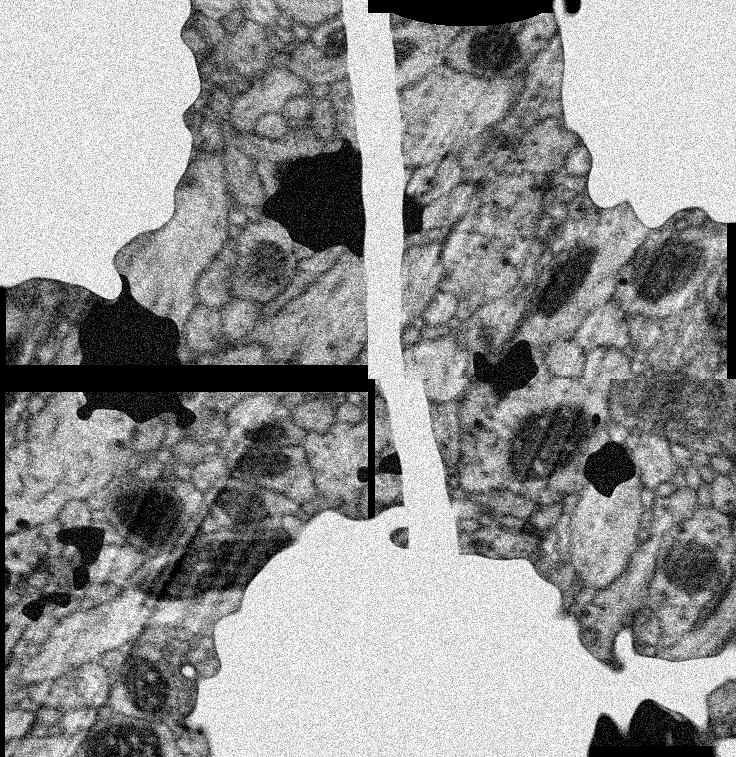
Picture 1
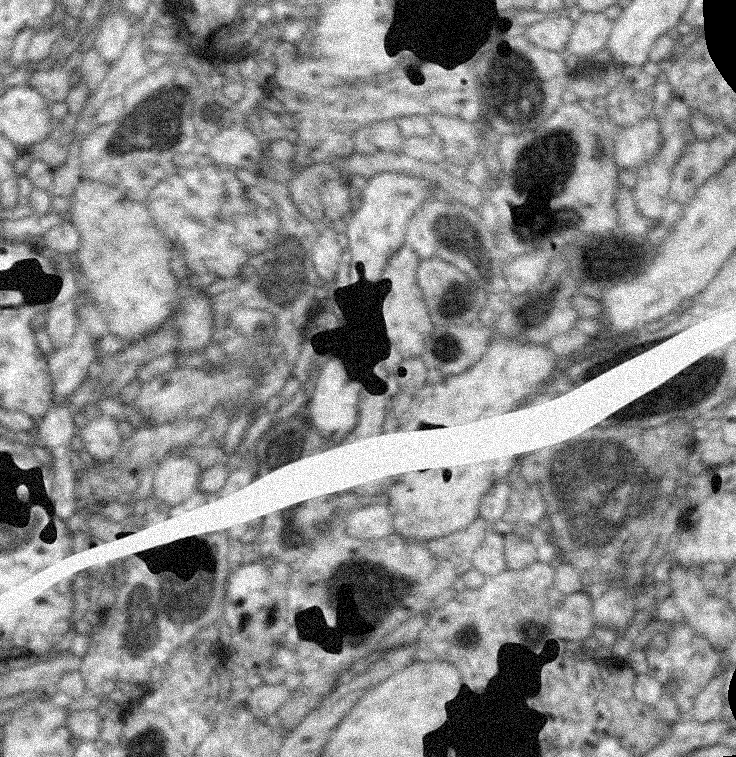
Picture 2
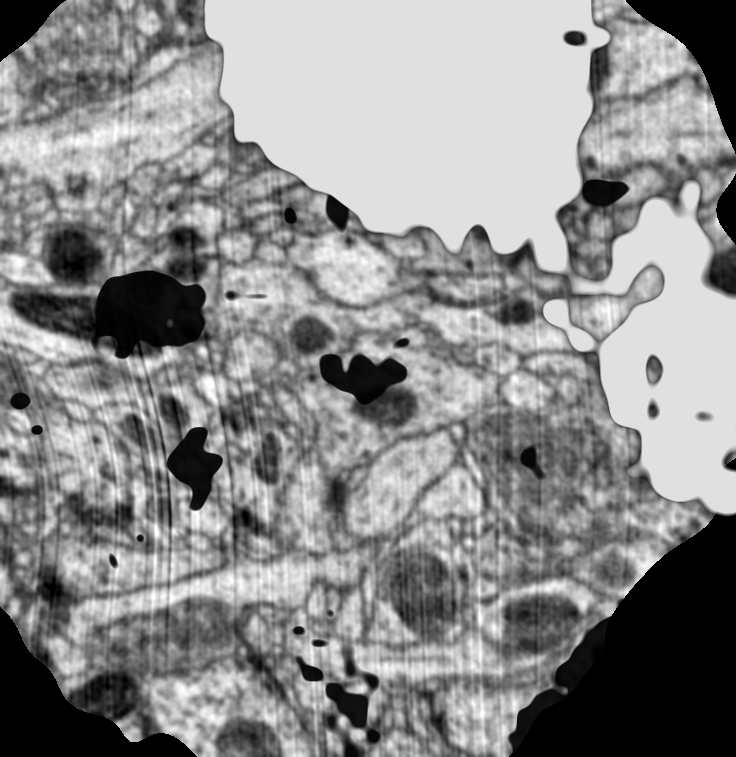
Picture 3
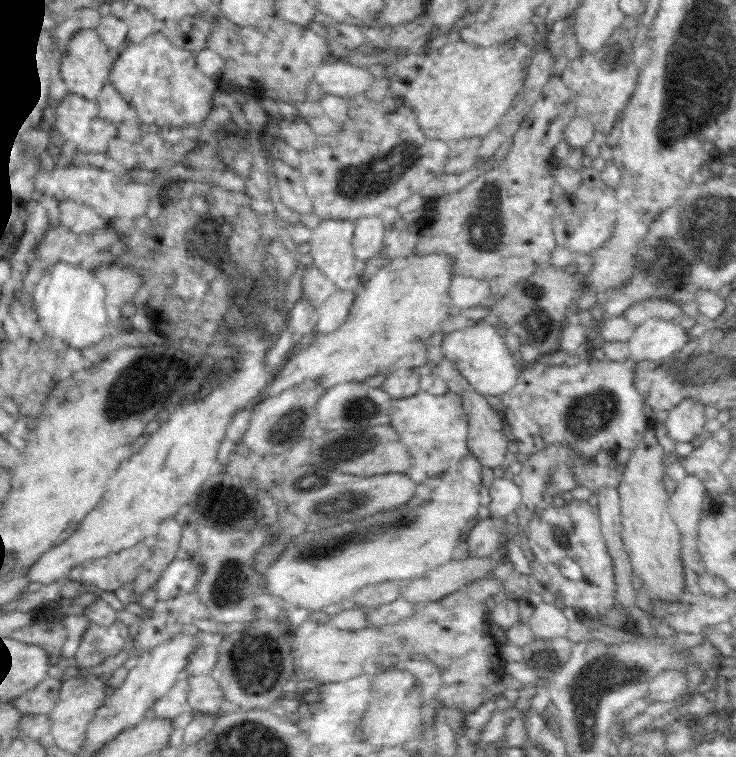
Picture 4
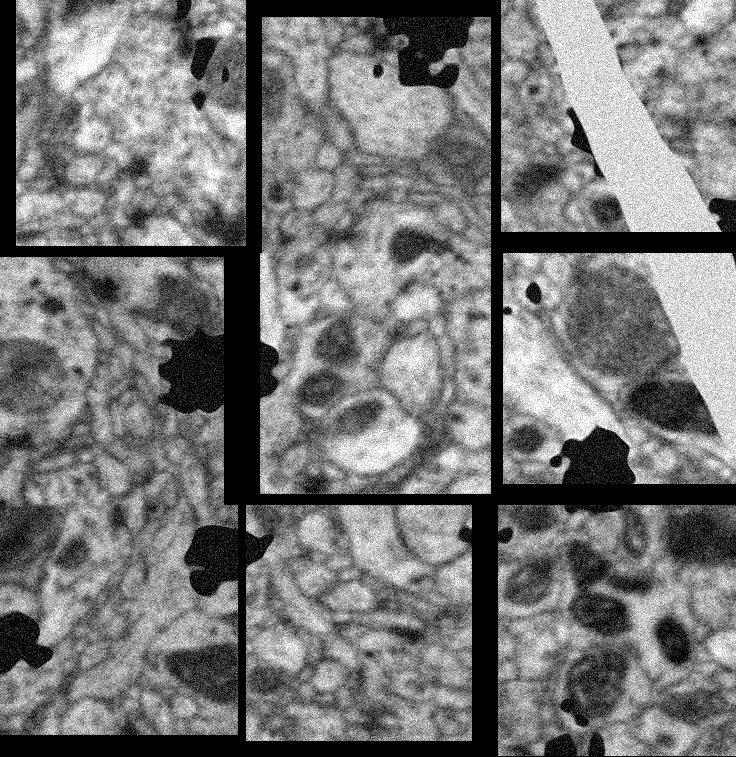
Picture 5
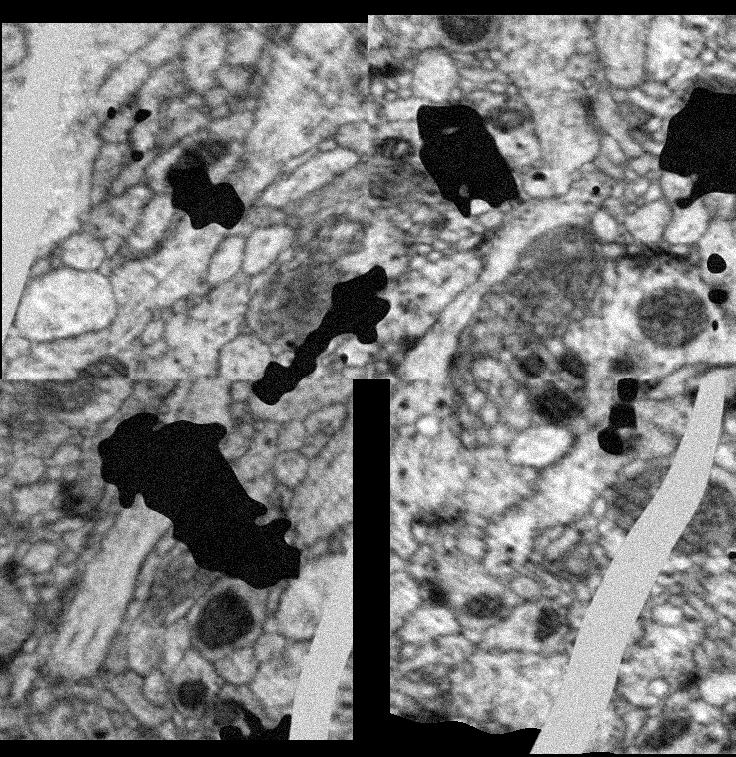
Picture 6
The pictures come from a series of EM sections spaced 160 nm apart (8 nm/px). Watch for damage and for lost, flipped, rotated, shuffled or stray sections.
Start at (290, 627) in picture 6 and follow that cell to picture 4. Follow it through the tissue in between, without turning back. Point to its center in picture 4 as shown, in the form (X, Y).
(482, 355)

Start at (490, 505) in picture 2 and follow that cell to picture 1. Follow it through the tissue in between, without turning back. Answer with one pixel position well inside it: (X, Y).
(243, 314)

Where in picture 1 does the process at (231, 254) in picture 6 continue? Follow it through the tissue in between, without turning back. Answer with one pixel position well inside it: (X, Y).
(565, 359)

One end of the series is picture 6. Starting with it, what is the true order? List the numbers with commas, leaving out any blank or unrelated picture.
6, 3, 1, 4, 2, 5

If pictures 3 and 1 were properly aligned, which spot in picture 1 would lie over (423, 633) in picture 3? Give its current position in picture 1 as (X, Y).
(710, 590)

